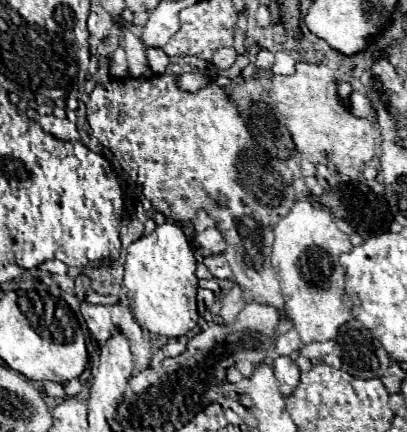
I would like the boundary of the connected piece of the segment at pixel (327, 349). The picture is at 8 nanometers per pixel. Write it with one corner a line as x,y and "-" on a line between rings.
350,320
346,322
336,340
332,342
326,342
326,344
308,344
300,350
302,356
306,356
312,364
318,364
318,362
324,362
332,368
338,368
338,370
344,370
356,378
382,378
390,366
390,356
386,354
386,350
380,346
380,342
372,336
372,332
368,332
358,320

